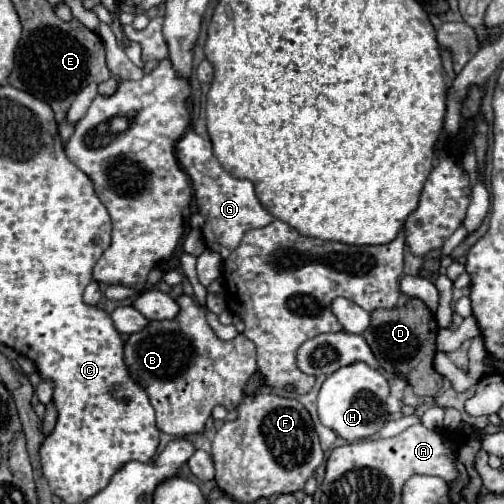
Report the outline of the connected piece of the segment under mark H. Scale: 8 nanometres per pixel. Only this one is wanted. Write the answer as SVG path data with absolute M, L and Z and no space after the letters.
M354 363L334 371L320 387L318 393L318 417L320 423L332 429L344 441L366 439L378 433L388 421L390 413L386 409L388 381L382 373L368 367L366 363Z

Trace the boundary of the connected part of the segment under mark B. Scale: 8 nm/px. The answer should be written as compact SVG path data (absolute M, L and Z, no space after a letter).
M188 295L178 297L178 305L182 307L180 315L172 321L152 321L144 331L128 337L124 347L124 359L132 379L142 385L150 397L150 403L156 411L158 429L168 435L190 435L204 429L206 419L210 417L216 405L224 405L228 411L236 409L244 397L246 381L258 371L256 367L256 345L242 337L234 337L232 341L220 341L210 325L206 323L206 313L200 305L196 305Z

